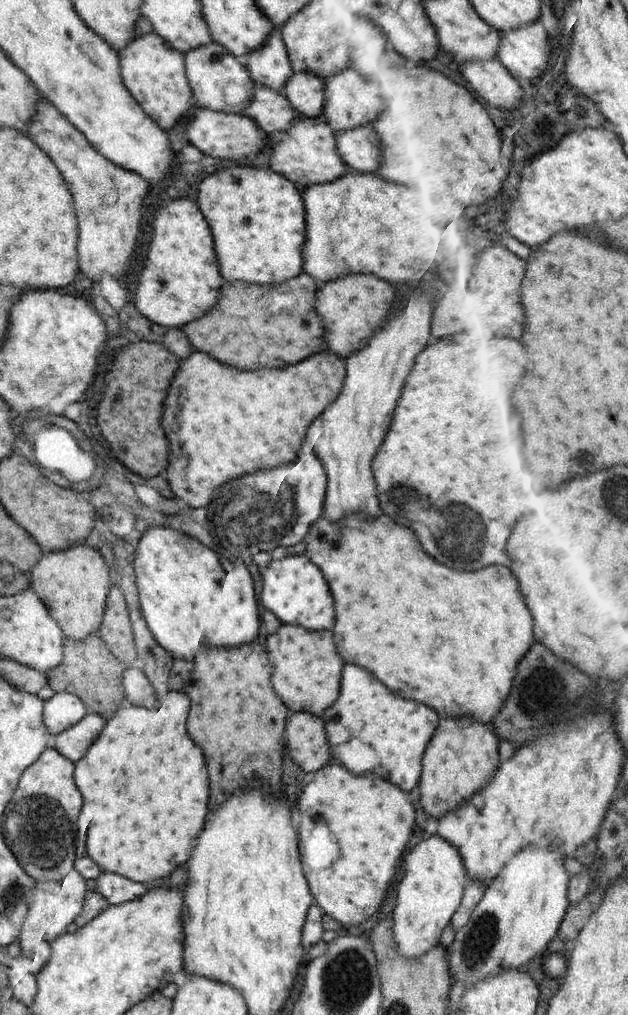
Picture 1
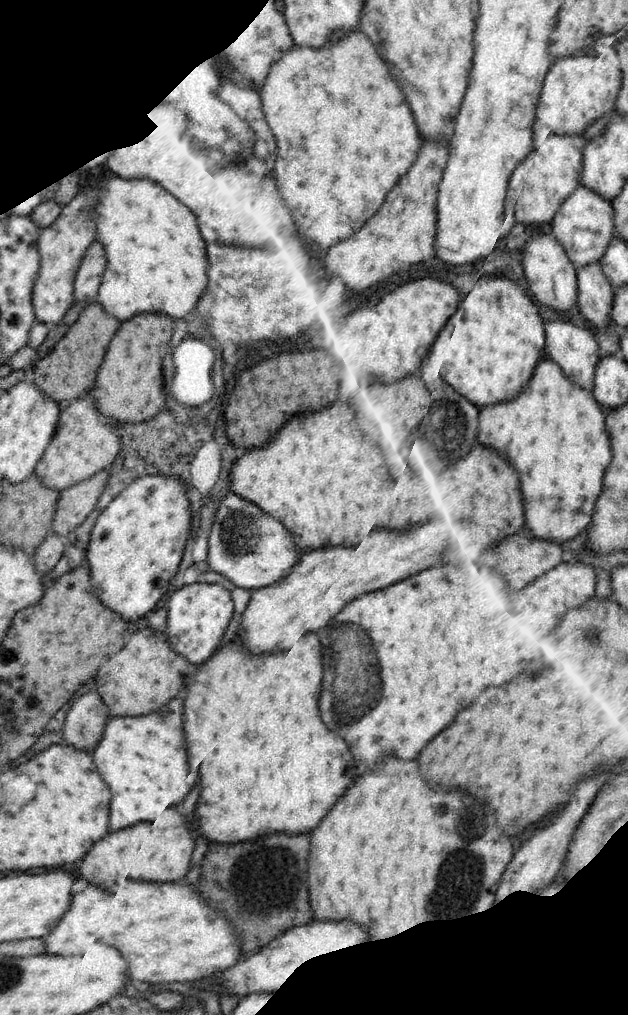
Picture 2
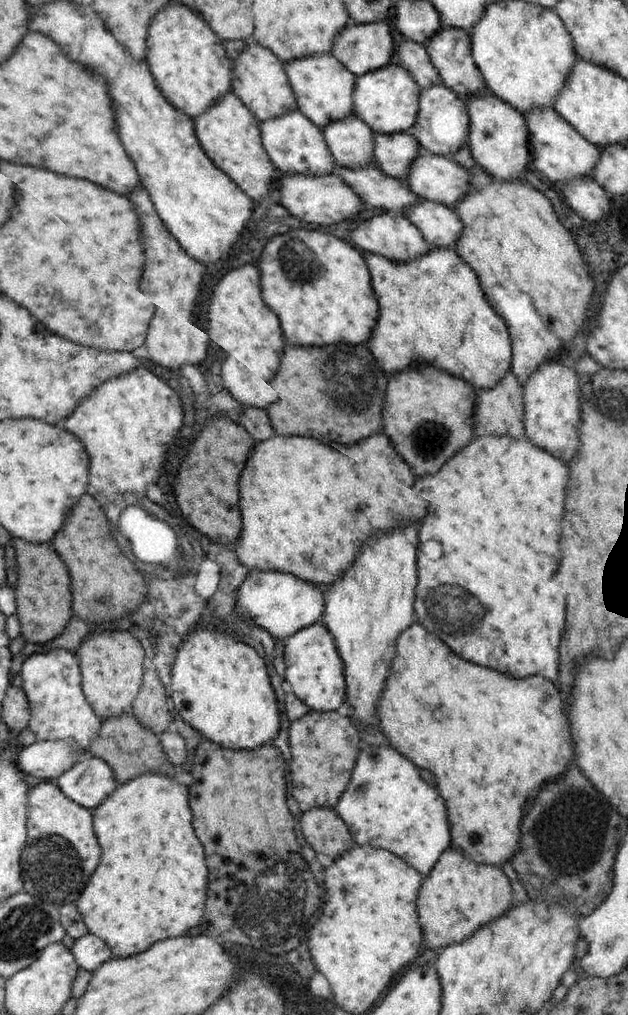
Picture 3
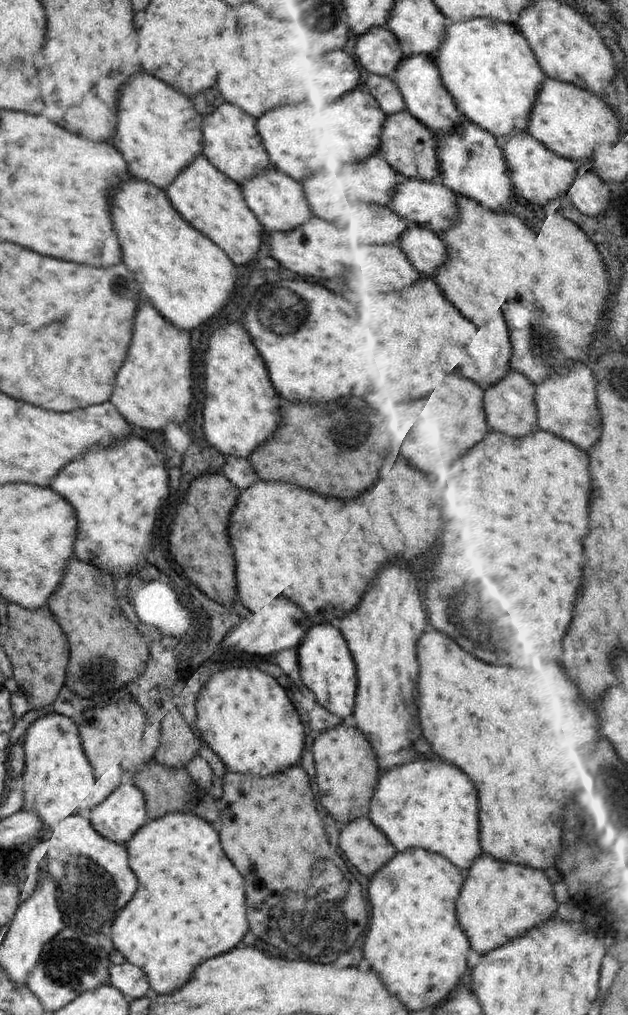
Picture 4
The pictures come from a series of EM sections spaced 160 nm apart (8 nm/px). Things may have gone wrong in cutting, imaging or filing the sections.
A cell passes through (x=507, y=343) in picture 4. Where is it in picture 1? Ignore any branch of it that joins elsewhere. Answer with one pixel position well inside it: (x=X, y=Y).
(x=359, y=224)

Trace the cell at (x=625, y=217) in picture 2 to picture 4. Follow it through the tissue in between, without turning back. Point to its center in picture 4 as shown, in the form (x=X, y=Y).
(x=302, y=139)

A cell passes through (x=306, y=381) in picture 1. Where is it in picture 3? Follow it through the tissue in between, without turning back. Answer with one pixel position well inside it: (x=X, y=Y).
(x=307, y=510)

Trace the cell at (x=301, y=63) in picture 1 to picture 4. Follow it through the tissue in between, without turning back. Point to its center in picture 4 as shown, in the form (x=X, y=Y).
(x=354, y=125)

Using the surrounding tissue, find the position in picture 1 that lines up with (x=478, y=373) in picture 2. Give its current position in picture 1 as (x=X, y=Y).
(x=286, y=261)

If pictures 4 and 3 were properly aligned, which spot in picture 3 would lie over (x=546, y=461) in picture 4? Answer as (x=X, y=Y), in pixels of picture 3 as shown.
(x=538, y=481)

